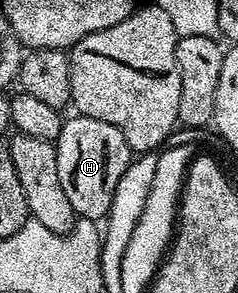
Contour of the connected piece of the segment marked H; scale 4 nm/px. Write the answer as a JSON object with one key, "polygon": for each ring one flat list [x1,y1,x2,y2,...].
{"polygon":[[84,116,66,117,61,124,61,131,56,140,57,159,59,160,59,180,63,183,63,192,67,192,67,200,71,200,71,208,77,218,101,220,108,215,111,200,115,200,115,188,123,172,127,172,131,161,131,151,127,140,123,140,123,132,103,120]]}

